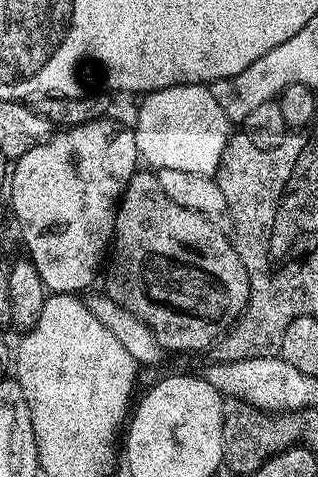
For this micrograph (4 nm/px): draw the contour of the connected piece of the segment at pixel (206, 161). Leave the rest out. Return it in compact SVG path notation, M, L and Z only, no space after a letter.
M176 84L175 87L161 88L159 91L142 96L137 119L133 122L136 149L142 162L149 163L154 170L167 169L194 172L205 176L214 176L218 169L219 159L233 131L223 107L216 102L210 86L201 84Z

